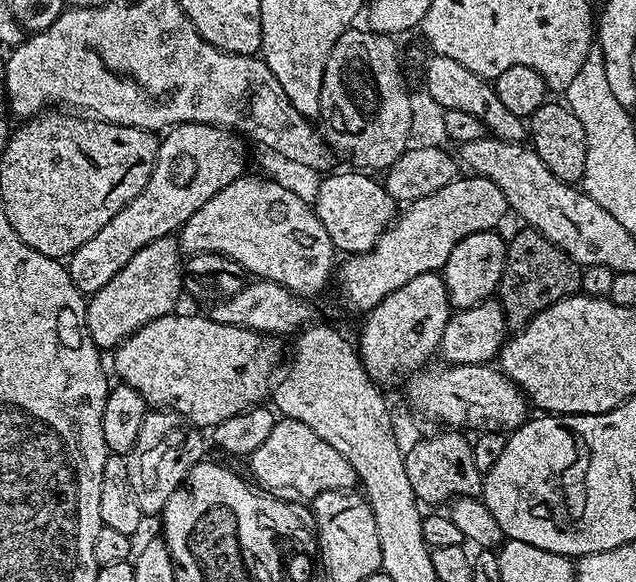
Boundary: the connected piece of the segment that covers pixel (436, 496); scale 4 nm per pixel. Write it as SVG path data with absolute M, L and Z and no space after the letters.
M442 429L439 435L430 435L419 443L414 443L405 452L408 482L412 485L412 493L416 493L419 504L443 503L449 504L455 497L478 497L482 494L484 472L476 469L476 460L472 457L473 442L465 439L463 432L458 429Z

